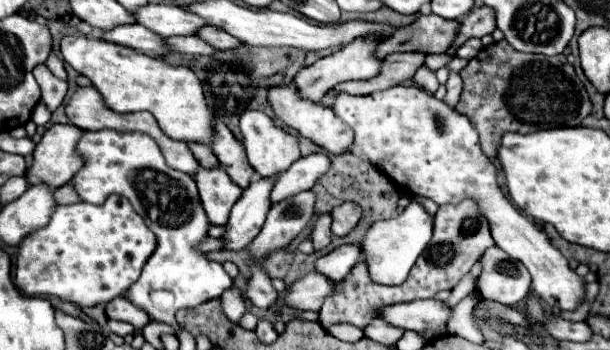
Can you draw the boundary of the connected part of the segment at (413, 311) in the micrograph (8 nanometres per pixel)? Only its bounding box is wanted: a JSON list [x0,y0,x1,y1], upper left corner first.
[378,299,452,331]

